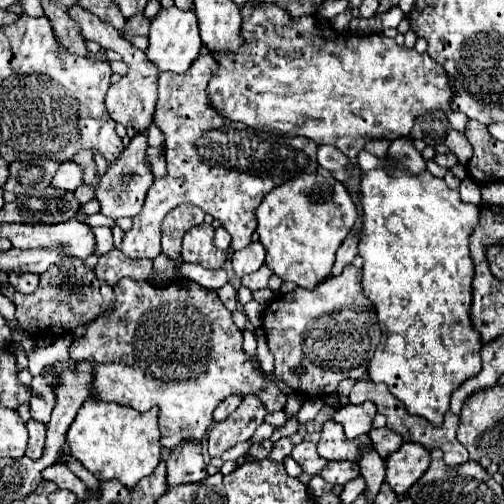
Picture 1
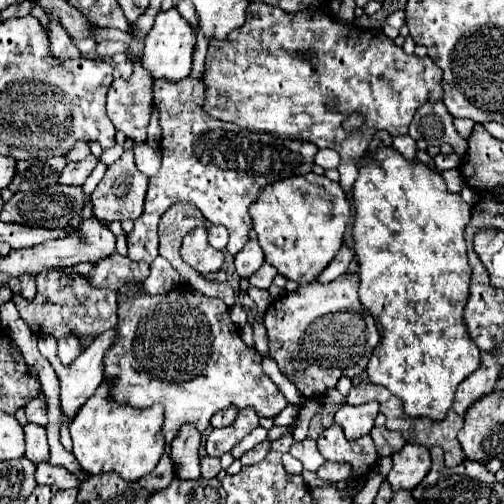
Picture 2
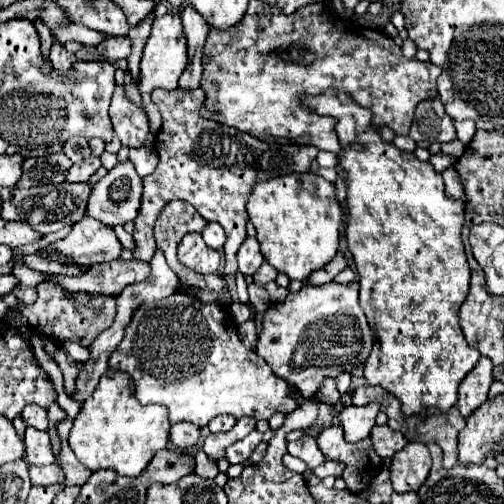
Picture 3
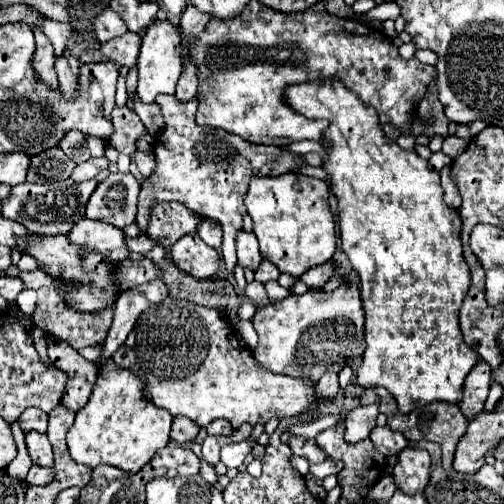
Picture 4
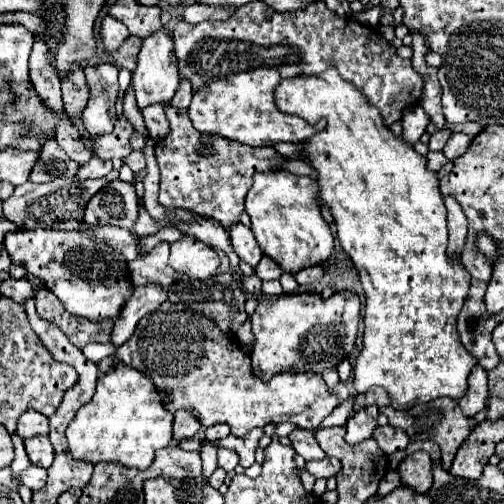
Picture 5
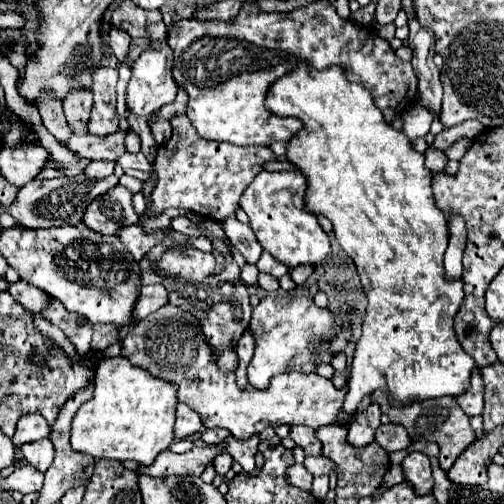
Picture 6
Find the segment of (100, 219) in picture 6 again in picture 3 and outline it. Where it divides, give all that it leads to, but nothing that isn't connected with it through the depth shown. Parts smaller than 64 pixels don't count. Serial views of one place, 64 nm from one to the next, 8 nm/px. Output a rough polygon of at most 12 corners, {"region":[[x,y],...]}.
{"region":[[122,162],[94,184],[86,214],[108,224],[138,216],[142,178]]}

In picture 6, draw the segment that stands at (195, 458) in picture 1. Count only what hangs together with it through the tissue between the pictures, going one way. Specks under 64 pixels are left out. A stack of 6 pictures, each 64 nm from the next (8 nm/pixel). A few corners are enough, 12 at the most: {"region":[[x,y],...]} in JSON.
{"region":[[178,404],[174,436],[182,440],[202,430],[200,416]]}

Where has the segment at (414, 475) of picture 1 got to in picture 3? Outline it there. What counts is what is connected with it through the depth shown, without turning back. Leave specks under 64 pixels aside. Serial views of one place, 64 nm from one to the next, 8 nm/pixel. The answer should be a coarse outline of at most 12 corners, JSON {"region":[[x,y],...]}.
{"region":[[420,442],[396,452],[390,468],[394,492],[418,492],[432,460]]}

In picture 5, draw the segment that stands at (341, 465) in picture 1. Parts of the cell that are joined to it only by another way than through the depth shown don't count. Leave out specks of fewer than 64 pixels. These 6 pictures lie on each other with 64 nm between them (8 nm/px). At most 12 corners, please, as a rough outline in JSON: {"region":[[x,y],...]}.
{"region":[[336,458],[308,460],[306,470],[314,478],[330,478],[341,470]]}

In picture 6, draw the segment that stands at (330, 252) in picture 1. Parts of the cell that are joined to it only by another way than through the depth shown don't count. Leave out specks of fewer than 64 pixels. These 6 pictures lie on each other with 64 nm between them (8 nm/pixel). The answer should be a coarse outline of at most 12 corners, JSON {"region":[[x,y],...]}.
{"region":[[262,170],[240,196],[250,226],[288,268],[330,254],[304,210],[300,172]]}

